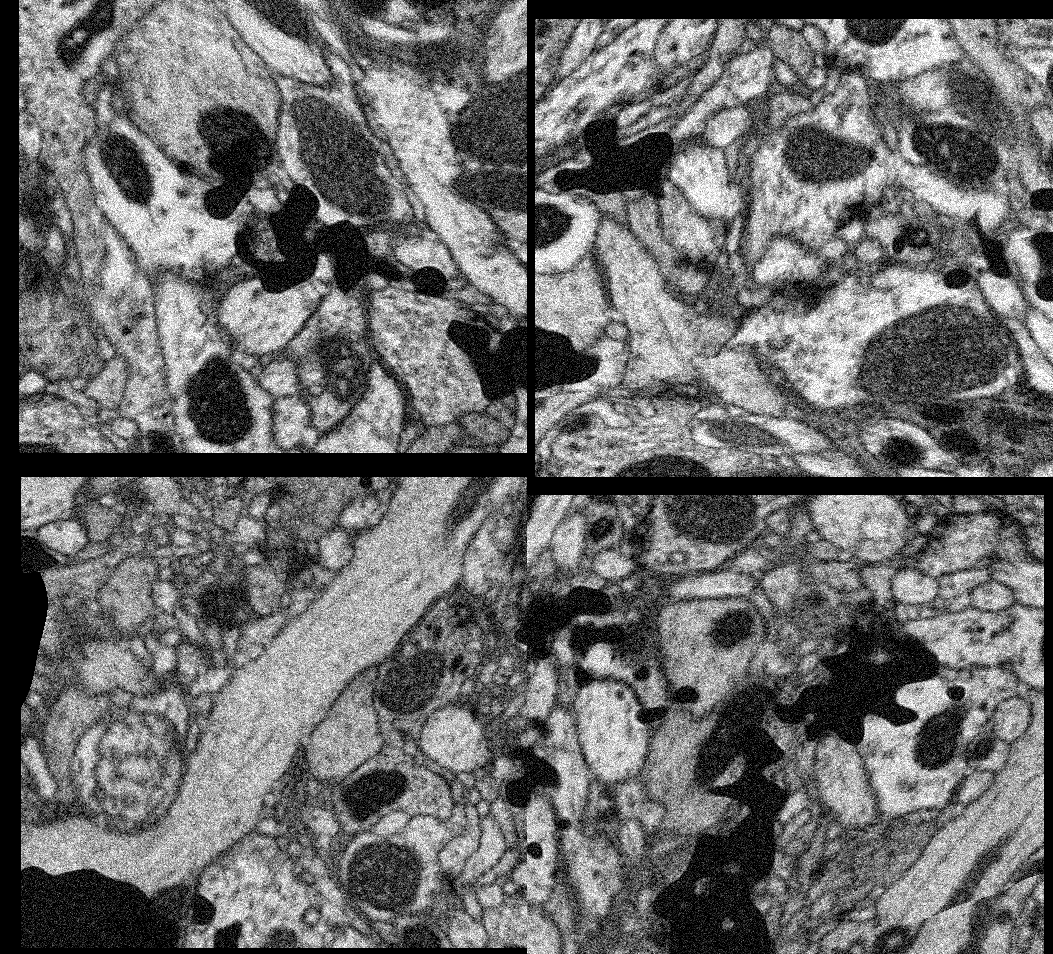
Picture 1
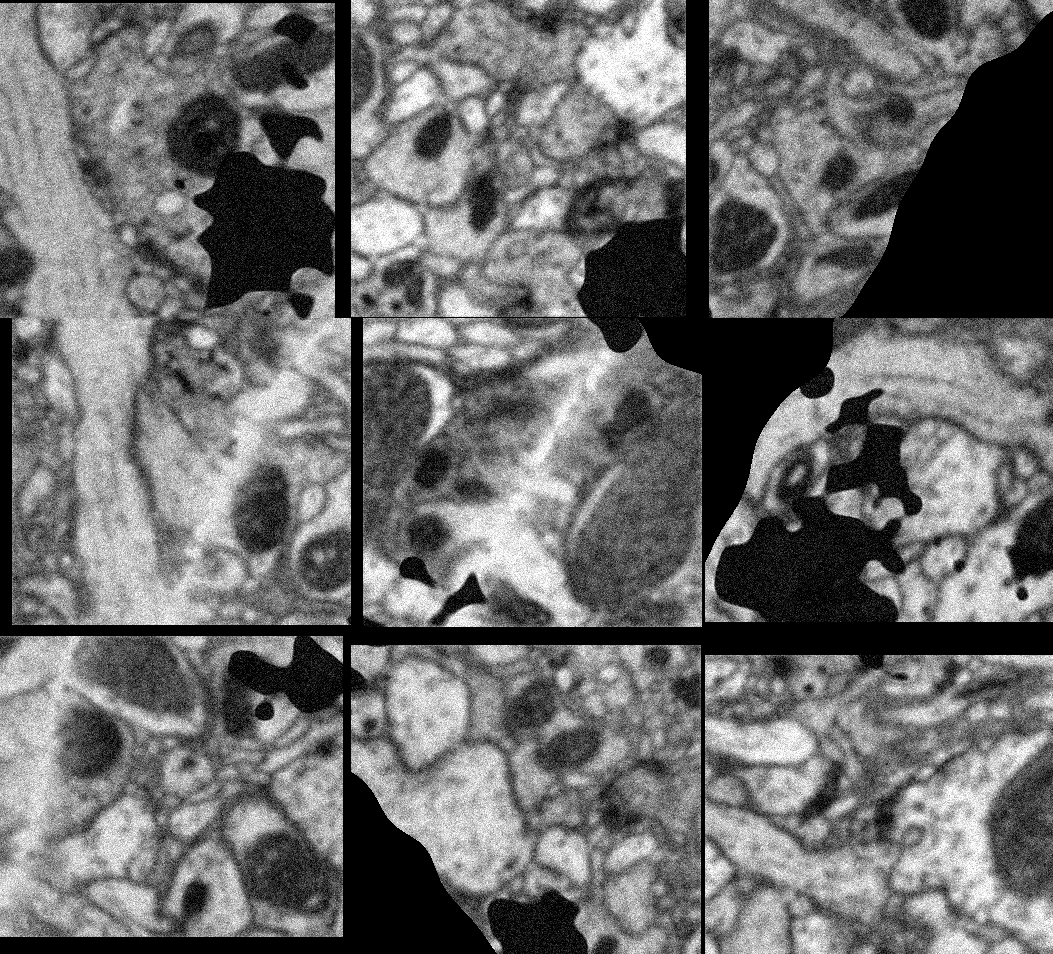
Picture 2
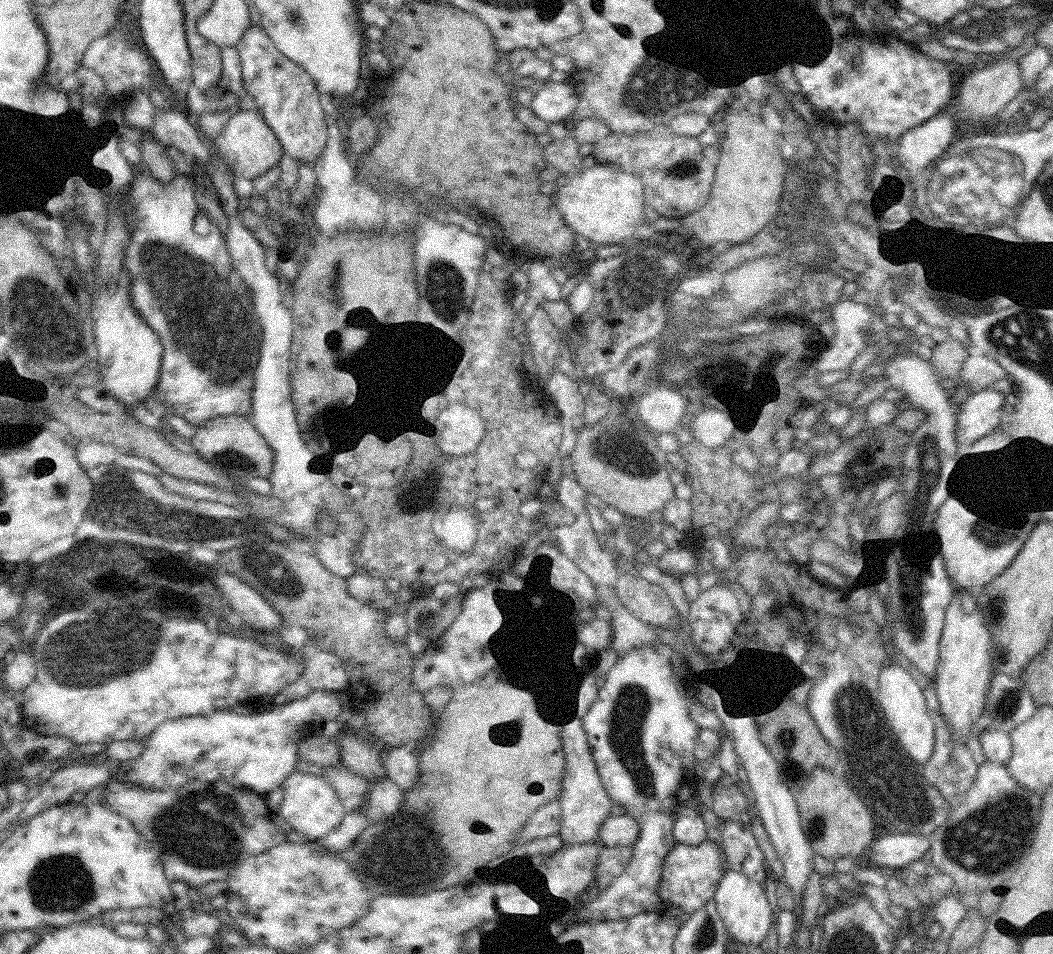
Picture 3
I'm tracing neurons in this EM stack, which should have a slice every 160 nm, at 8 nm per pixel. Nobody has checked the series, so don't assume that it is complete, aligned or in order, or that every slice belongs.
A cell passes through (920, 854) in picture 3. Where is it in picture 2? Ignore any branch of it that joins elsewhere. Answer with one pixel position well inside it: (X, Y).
(420, 92)

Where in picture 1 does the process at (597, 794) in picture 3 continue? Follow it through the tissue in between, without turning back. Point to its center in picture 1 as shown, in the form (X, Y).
(965, 537)

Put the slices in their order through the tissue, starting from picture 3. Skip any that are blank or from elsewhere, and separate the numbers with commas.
3, 1, 2

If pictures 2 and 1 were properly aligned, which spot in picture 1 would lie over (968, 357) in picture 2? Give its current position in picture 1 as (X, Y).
(557, 80)

